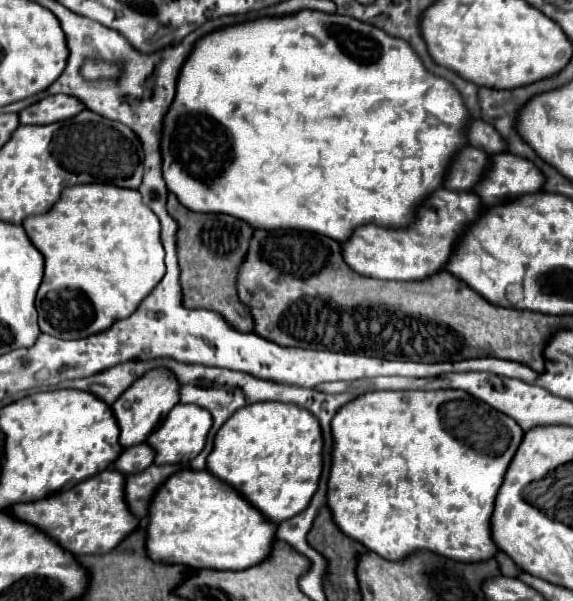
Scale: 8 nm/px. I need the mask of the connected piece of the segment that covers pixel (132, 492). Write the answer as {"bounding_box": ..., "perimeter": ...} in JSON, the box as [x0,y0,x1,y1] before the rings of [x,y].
{"bounding_box":[124,465,184,518],"perimeter":[[[150,465],[142,473],[128,475],[124,479],[124,495],[130,511],[138,518],[148,515],[150,500],[160,483],[164,483],[172,473],[184,467],[176,465]]]}

